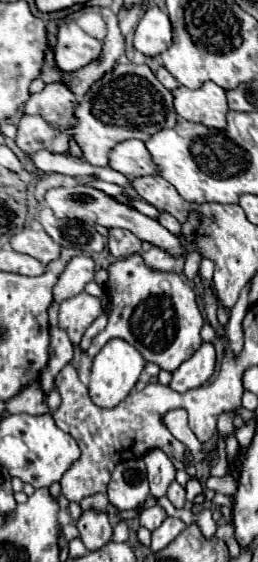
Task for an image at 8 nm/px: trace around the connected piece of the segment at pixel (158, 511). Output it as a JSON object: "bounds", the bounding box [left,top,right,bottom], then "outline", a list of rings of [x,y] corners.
{"bounds":[139,506,167,530],"outline":[[[151,506],[151,508],[145,508],[139,516],[139,522],[141,526],[145,526],[147,530],[155,530],[157,526],[161,526],[161,522],[167,518],[165,510],[161,506]]]}

